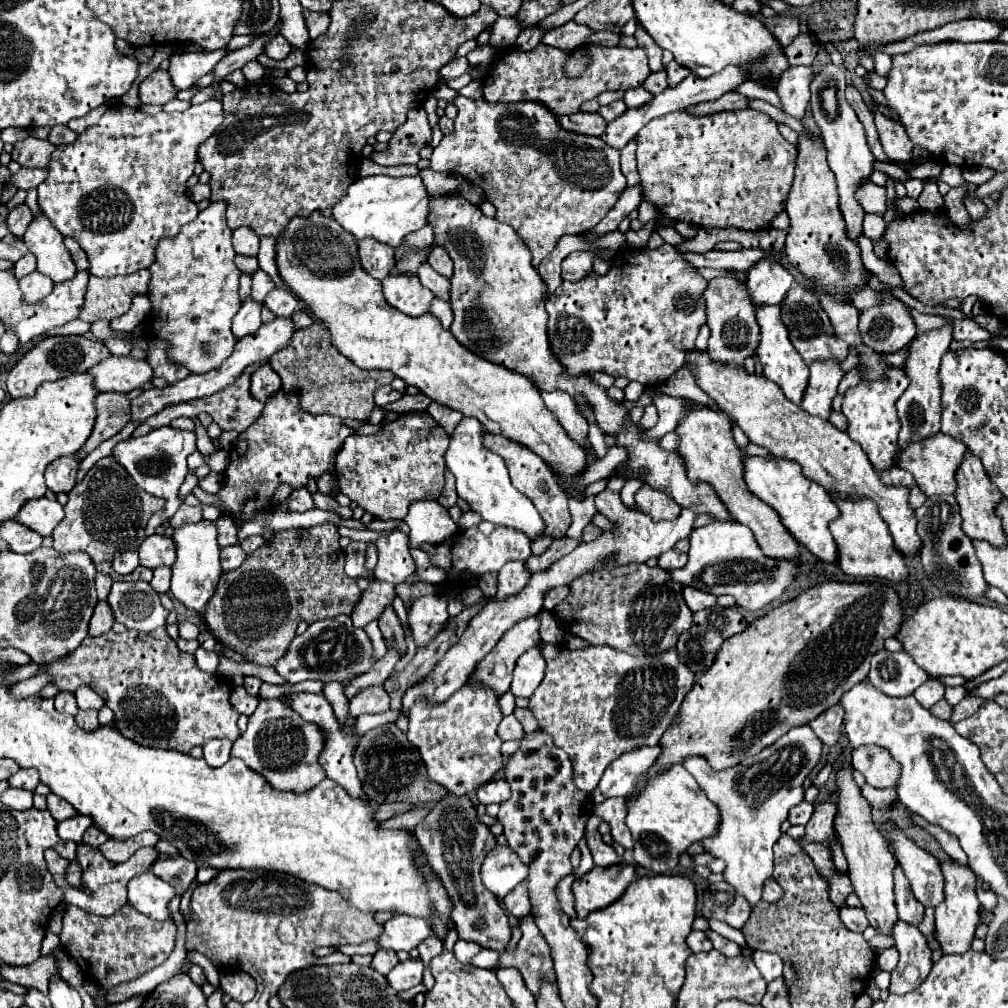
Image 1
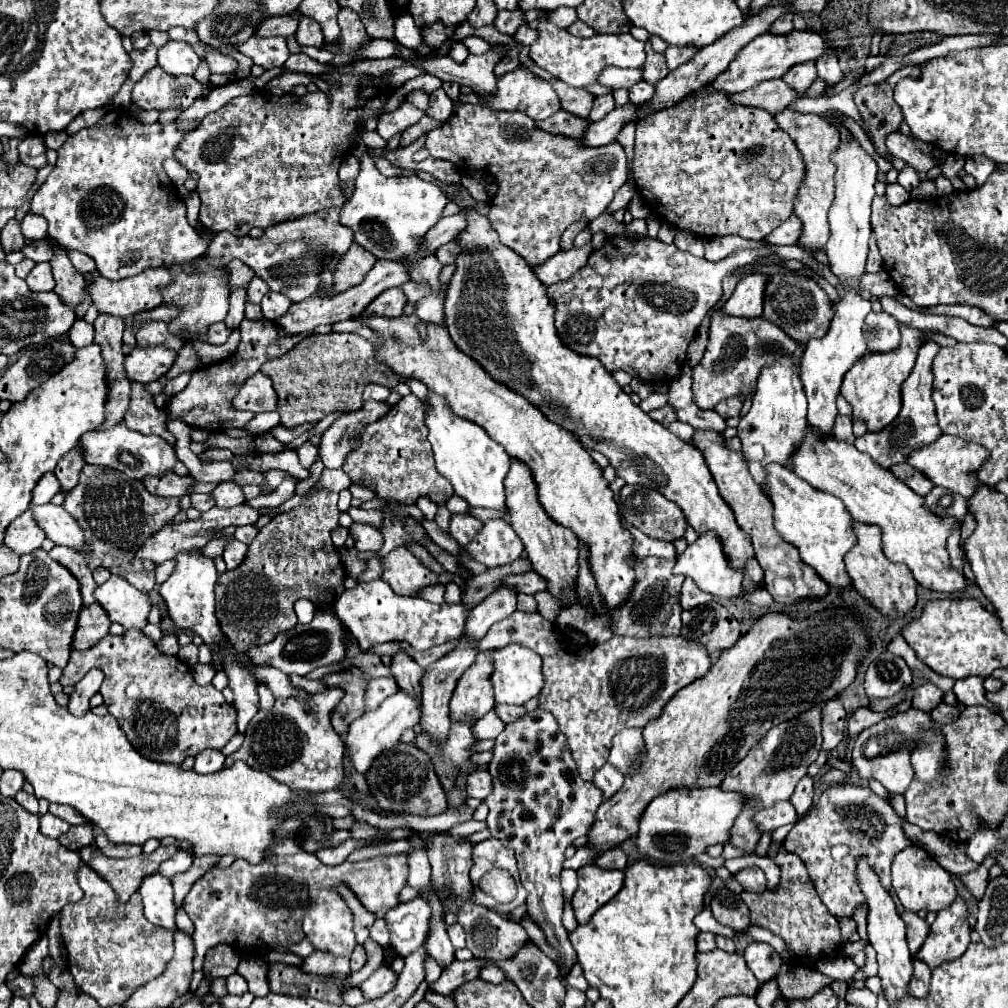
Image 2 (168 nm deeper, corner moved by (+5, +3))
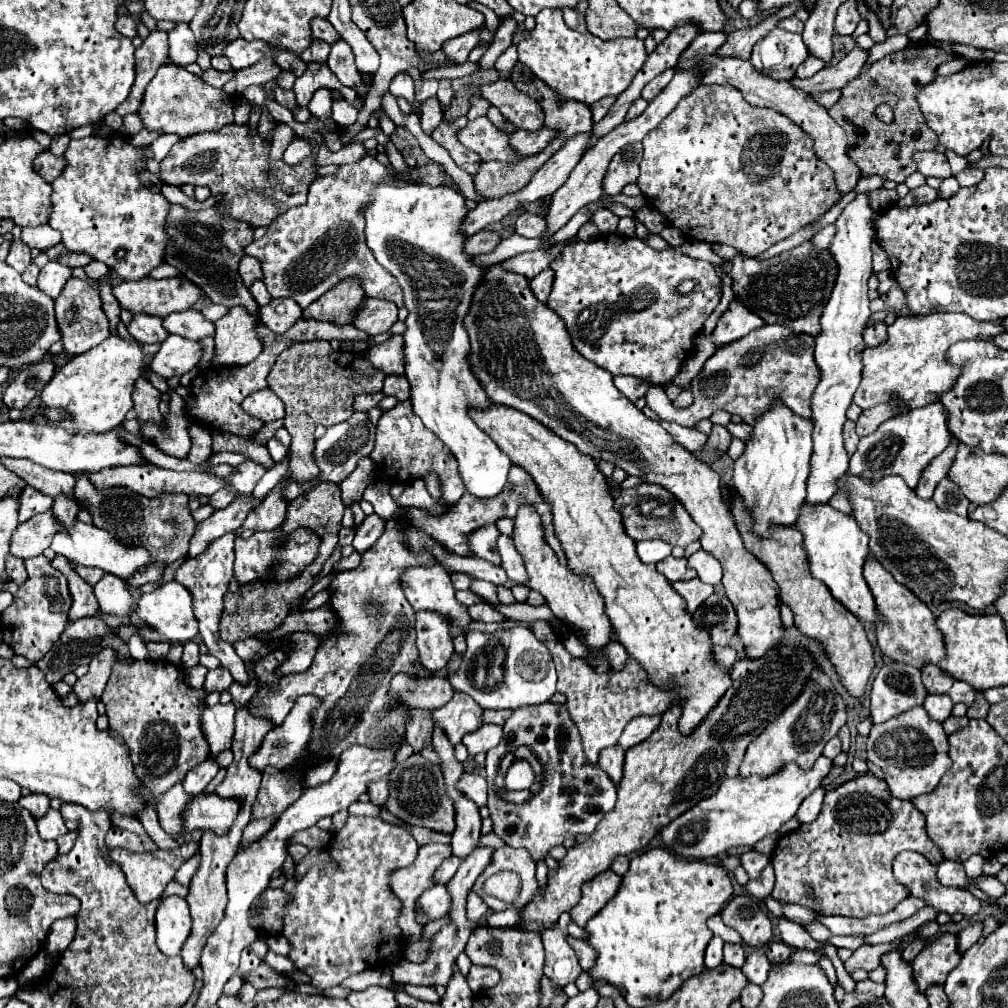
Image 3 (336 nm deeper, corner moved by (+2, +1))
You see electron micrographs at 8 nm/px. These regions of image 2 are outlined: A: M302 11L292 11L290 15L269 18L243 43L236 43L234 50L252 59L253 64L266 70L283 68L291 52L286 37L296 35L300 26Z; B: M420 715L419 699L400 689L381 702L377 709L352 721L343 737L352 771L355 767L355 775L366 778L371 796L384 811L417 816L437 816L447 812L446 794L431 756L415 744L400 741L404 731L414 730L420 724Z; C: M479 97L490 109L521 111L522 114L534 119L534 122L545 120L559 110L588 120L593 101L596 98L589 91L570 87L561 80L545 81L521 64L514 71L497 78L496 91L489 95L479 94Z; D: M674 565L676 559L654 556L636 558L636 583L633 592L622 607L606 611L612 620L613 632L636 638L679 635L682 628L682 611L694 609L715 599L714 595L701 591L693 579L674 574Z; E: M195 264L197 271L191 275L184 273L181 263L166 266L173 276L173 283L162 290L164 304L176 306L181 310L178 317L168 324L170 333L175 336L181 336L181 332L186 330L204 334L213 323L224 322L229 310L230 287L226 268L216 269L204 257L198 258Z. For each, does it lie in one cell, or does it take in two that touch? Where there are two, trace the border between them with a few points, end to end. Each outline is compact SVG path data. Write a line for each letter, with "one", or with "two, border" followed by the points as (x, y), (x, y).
A: two, border (255, 34), (258, 36), (281, 35), (285, 38)
B: two, border (400, 741), (391, 749), (382, 753), (368, 768), (365, 776)
C: two, border (548, 81), (557, 95), (557, 101), (561, 109)
D: two, border (685, 578), (679, 591), (679, 604), (683, 609)
E: one

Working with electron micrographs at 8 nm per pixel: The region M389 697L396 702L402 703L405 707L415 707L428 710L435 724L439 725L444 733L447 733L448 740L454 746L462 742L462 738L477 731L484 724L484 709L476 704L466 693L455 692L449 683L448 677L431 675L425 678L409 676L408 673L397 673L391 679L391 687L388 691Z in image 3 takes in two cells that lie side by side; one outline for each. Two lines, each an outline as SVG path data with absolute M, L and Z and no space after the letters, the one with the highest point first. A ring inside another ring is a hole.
M405 672L397 673L391 679L388 691L389 697L403 706L430 712L446 705L454 693L448 677L432 674L429 677L417 678Z
M455 692L446 705L431 711L431 717L456 746L462 742L464 736L482 727L484 711L468 694Z

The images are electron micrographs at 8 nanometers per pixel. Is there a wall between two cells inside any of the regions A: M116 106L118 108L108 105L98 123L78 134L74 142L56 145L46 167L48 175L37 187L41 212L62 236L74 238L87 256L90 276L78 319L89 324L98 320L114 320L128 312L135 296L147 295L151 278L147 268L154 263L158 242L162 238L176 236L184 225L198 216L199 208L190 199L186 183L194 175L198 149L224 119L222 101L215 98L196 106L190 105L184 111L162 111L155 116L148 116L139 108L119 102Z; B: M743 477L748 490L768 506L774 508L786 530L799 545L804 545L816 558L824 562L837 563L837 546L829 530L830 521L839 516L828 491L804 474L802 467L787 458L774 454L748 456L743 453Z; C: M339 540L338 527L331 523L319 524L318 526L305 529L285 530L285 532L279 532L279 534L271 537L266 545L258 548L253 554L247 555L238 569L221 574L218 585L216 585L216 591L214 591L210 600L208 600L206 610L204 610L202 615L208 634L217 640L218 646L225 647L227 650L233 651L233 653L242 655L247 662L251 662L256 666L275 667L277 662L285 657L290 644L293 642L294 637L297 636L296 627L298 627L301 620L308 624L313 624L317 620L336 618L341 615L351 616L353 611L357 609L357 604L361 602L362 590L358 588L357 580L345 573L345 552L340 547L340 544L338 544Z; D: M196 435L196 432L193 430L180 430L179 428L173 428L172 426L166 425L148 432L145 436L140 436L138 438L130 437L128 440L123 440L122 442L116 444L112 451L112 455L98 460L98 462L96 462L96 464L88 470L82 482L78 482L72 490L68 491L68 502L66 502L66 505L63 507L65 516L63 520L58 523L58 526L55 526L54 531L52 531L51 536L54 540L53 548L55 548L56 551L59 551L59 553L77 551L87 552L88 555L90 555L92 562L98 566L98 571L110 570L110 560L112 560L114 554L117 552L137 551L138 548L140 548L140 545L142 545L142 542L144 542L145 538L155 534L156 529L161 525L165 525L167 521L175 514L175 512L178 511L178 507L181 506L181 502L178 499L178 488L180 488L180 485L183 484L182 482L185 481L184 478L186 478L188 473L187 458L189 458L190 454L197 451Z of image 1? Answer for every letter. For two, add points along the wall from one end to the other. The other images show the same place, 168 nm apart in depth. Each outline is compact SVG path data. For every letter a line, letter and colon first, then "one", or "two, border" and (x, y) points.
A: two, border (146, 269), (138, 269), (123, 276), (100, 277), (98, 275), (90, 275)
B: one
C: one
D: two, border (112, 455), (136, 484), (165, 499), (163, 507), (147, 520), (144, 527), (146, 536)

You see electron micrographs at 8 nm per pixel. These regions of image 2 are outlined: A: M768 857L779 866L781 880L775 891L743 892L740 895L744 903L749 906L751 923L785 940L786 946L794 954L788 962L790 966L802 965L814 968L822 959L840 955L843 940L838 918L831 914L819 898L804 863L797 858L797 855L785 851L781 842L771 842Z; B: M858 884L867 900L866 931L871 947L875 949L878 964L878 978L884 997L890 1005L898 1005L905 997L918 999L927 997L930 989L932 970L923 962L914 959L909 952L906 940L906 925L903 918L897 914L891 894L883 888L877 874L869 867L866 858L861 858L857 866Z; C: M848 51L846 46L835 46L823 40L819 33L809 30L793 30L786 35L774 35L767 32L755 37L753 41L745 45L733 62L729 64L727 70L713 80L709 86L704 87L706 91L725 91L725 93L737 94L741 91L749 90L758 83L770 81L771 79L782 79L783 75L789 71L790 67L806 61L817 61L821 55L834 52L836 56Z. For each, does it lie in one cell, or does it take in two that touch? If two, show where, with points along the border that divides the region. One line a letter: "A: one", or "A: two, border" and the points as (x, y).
A: one
B: two, border (914, 959), (912, 961), (912, 976), (907, 985), (910, 995)
C: one

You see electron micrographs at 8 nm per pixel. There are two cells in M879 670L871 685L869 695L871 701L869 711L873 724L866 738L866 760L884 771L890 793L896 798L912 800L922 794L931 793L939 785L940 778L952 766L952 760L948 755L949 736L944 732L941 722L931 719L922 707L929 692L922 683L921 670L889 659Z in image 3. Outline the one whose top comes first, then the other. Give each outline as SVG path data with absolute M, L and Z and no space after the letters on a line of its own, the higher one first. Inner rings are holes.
M889 659L879 670L869 695L873 724L883 723L923 704L929 692L922 683L921 670Z
M922 705L916 706L883 723L872 724L866 738L866 760L884 771L890 793L896 798L912 800L931 793L952 766L948 737L941 722L931 719Z

